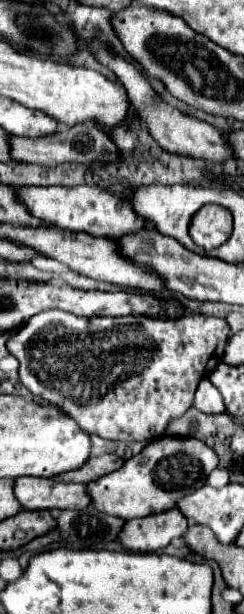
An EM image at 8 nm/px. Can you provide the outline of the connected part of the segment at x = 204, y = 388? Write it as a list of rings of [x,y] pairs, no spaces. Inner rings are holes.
[[[203,379],[199,383],[193,407],[199,409],[199,411],[205,411],[205,413],[223,413],[225,411],[223,397],[221,397],[217,387],[209,379]]]

